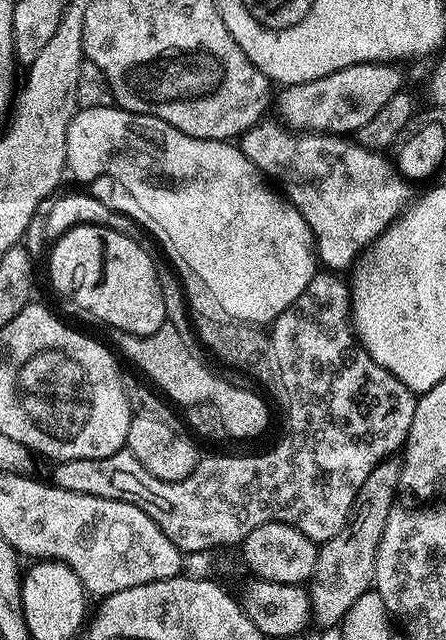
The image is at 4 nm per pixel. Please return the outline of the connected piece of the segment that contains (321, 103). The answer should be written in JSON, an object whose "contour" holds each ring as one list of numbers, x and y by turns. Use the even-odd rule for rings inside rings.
{"contour":[[392,61,355,63,314,81,290,83,281,90,284,92,280,100,278,95,274,107,280,110,279,118,294,131,348,137,362,129,362,125,375,117,378,109,405,86,404,75,396,67,399,66]]}

